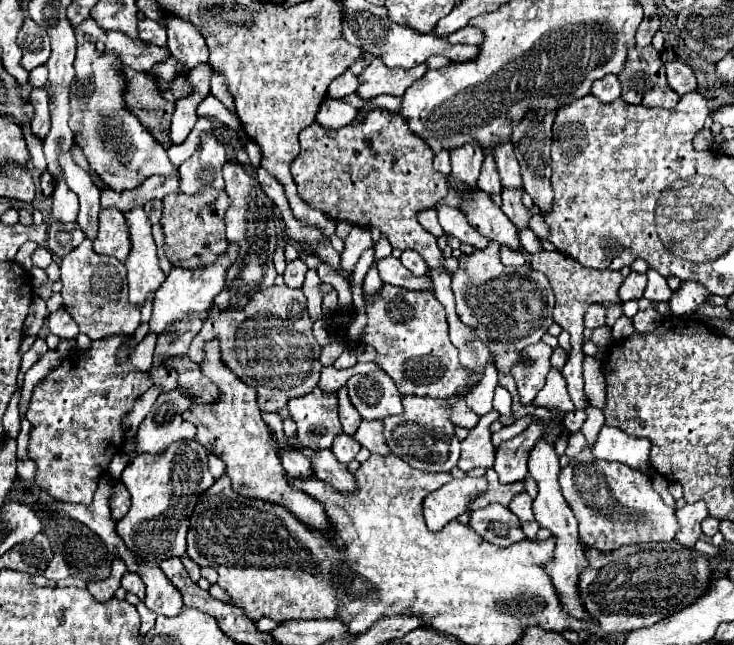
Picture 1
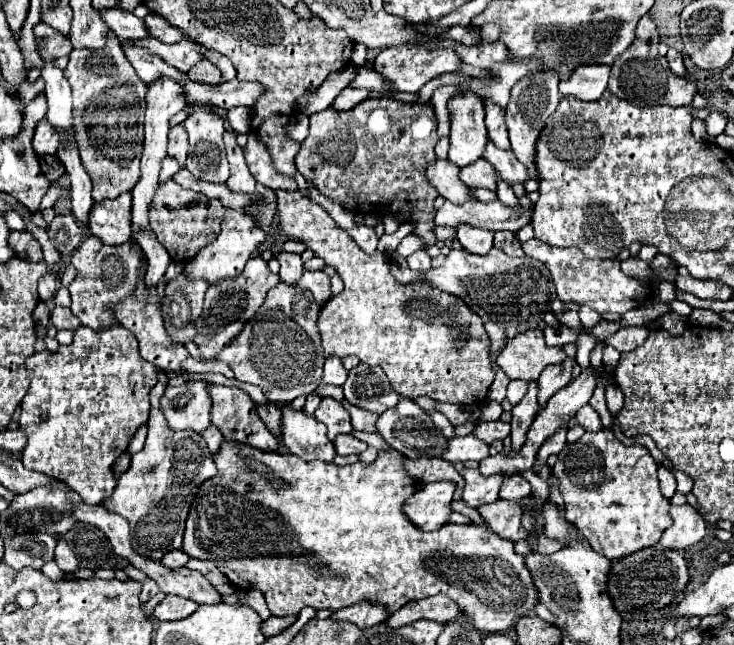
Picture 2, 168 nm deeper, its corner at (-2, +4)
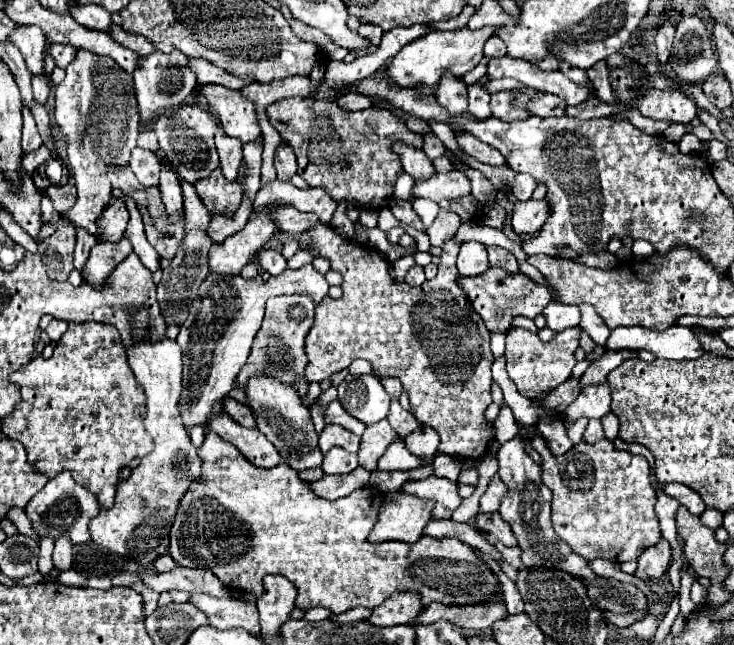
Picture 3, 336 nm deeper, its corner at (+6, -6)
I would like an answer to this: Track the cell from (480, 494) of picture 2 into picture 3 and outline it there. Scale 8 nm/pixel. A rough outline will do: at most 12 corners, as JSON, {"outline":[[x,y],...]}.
{"outline":[[428,476],[402,492],[434,500],[434,518],[450,518],[462,498],[456,482]]}

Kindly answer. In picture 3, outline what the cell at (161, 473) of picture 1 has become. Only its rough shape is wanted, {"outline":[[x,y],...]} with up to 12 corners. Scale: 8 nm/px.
{"outline":[[132,310],[128,364],[154,450],[90,520],[98,546],[148,566],[200,456],[178,410],[182,352]]}

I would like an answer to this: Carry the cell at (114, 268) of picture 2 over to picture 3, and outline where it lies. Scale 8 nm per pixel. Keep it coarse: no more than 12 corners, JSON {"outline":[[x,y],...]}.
{"outline":[[128,238],[98,242],[82,278],[98,286],[130,252]]}

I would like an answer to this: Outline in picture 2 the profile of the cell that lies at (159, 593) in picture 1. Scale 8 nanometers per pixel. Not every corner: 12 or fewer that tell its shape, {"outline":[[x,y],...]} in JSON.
{"outline":[[166,594],[156,606],[158,620],[180,620],[196,612],[194,600]]}

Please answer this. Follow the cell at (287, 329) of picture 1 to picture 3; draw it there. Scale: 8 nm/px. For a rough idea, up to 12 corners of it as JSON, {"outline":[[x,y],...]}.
{"outline":[[310,296],[270,298],[236,384],[256,372],[294,384],[308,364]]}

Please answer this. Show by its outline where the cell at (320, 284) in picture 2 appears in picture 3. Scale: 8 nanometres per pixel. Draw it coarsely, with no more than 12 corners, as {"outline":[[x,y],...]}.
{"outline":[[312,264],[210,272],[176,338],[184,426],[232,390],[268,298],[330,284]]}

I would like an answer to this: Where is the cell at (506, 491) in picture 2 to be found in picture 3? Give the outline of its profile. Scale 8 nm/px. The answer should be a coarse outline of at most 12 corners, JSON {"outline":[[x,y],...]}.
{"outline":[[494,474],[480,496],[480,512],[496,512],[506,486]]}

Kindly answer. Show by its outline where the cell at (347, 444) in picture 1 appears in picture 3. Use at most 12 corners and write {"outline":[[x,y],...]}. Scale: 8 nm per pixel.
{"outline":[[332,448],[322,462],[326,474],[348,474],[358,456]]}

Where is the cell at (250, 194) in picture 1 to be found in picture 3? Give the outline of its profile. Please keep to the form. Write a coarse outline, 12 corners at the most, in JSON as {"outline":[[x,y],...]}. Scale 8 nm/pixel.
{"outline":[[216,132],[220,168],[228,180],[238,176],[242,142]]}

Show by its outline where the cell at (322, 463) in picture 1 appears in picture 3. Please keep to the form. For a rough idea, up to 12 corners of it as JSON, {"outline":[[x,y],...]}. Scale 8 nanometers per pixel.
{"outline":[[266,374],[244,388],[256,428],[290,468],[322,464],[310,412]]}

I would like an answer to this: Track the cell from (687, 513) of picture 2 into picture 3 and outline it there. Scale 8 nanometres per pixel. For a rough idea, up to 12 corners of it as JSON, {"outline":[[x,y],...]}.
{"outline":[[662,538],[638,558],[634,576],[644,582],[662,578],[672,560]]}

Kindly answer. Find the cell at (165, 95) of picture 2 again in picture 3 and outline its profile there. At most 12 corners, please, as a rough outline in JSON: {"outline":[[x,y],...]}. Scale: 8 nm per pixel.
{"outline":[[152,52],[138,60],[142,120],[182,106],[194,92],[190,58]]}

